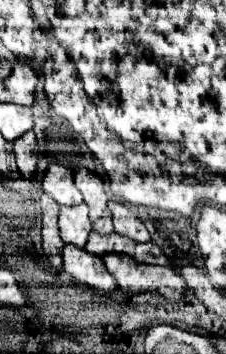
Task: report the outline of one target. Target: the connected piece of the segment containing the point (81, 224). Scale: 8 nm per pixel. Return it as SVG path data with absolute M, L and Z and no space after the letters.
M79 204L79 206L71 206L71 208L61 206L59 208L59 232L61 232L63 242L83 248L87 242L87 236L91 232L87 204Z

